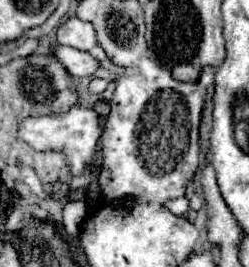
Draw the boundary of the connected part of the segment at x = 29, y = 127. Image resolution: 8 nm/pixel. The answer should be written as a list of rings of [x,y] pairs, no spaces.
[[[75,104],[69,112],[63,114],[49,114],[49,116],[29,116],[19,124],[19,138],[33,146],[37,152],[61,152],[67,160],[67,168],[73,176],[85,172],[87,166],[93,168],[97,142],[103,134],[103,118],[87,106]]]

